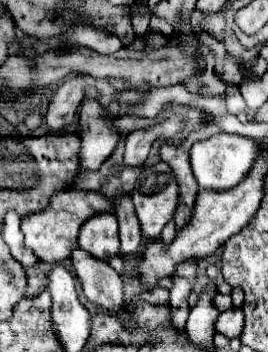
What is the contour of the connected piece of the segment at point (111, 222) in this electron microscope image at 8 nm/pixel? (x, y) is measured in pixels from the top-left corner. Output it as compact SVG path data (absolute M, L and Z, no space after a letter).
M98 213L96 217L90 217L80 227L78 245L92 257L106 261L114 255L118 255L120 239L118 239L118 219L112 213Z

